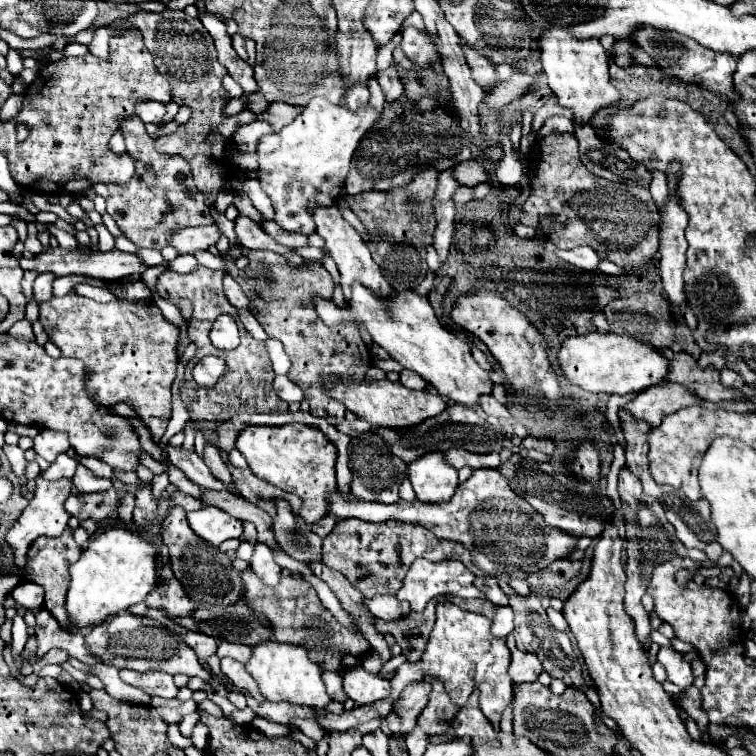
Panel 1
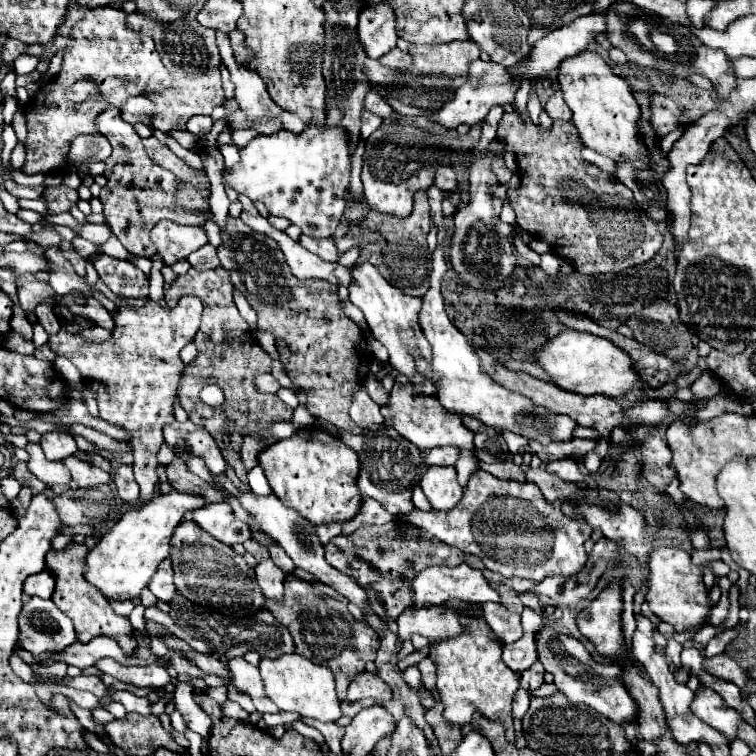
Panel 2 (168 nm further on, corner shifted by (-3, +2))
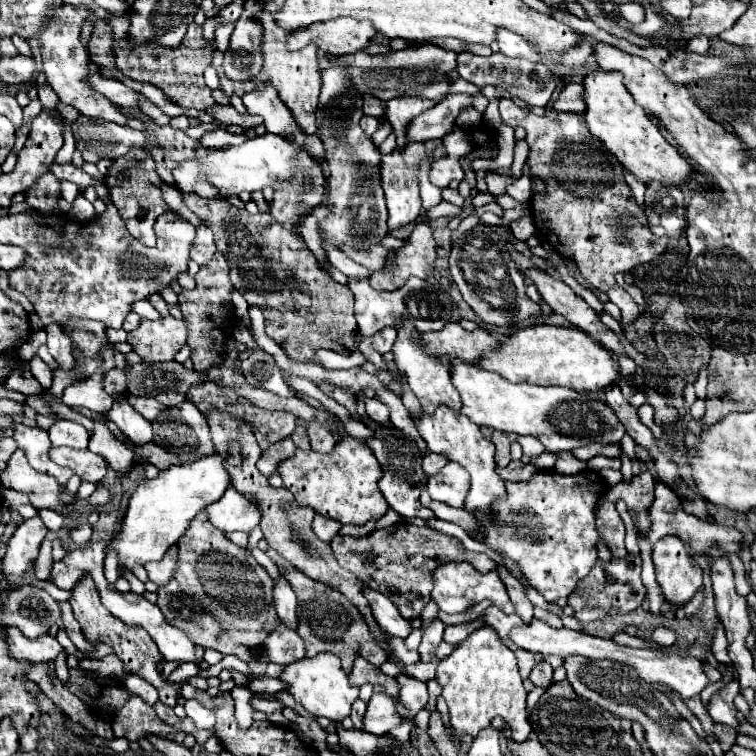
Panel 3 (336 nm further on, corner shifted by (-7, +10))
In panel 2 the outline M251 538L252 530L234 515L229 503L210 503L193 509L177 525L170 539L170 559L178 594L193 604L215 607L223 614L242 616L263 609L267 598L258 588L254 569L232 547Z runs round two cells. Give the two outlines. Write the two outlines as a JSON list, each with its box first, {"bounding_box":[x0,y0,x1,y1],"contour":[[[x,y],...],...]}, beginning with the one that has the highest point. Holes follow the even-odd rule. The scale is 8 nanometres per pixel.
[{"bounding_box":[188,503,252,546],"contour":[[[210,503],[193,509],[188,515],[203,531],[221,543],[233,546],[252,538],[252,530],[234,515],[229,503]]]},{"bounding_box":[170,516,267,616],"contour":[[[189,516],[177,525],[170,539],[170,559],[178,594],[193,601],[193,604],[215,607],[223,614],[242,616],[265,607],[267,598],[258,588],[254,569],[243,557],[232,546],[221,543],[203,531]]]}]

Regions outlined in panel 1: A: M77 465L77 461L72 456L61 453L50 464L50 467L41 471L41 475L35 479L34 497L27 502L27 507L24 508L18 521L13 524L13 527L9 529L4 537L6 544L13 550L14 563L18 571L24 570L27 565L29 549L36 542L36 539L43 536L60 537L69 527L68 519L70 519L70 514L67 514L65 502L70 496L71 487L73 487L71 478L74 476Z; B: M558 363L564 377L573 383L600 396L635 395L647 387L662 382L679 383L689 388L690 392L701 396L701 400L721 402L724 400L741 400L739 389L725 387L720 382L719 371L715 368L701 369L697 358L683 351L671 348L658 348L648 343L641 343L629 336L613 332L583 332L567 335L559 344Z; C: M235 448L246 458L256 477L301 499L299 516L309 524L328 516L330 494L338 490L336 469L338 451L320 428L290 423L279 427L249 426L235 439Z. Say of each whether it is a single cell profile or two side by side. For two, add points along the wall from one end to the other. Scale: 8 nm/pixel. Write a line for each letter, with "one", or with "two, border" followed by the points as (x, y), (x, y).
A: two, border (40, 475), (50, 481), (63, 477), (70, 478)
B: two, border (656, 349), (668, 361), (665, 381)
C: one

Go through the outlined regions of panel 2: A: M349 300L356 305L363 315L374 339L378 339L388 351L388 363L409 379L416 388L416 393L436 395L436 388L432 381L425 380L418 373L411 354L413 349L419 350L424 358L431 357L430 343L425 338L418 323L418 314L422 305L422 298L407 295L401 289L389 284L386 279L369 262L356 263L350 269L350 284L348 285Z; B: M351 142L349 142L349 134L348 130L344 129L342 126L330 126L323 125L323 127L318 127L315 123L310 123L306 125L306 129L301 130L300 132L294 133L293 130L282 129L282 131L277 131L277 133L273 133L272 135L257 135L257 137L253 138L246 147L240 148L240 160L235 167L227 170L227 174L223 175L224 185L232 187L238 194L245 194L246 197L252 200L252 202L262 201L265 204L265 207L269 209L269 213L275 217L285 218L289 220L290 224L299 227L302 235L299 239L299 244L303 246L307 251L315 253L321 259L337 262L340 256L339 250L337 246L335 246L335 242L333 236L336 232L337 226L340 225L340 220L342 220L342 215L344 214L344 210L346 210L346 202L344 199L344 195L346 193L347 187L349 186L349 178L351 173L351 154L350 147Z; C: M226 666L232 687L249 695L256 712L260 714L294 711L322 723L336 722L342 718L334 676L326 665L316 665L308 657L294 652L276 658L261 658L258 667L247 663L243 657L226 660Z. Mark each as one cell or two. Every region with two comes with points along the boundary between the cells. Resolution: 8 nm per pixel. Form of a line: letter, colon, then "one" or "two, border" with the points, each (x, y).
A: one
B: two, border (302, 234), (318, 239), (332, 237)
C: two, border (258, 667), (266, 696), (280, 710)

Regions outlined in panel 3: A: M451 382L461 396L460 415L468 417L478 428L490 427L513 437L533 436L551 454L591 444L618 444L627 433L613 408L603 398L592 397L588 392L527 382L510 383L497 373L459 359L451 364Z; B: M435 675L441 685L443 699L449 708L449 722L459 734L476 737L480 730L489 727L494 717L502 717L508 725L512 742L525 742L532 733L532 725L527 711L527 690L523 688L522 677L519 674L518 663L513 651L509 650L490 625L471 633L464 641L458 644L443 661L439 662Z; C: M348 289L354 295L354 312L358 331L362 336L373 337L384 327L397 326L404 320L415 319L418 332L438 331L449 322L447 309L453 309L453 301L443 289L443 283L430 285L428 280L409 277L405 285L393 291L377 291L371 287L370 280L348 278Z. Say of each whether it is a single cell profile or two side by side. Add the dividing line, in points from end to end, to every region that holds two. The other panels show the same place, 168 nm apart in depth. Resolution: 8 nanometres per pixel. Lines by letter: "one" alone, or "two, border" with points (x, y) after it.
A: one
B: one
C: one

